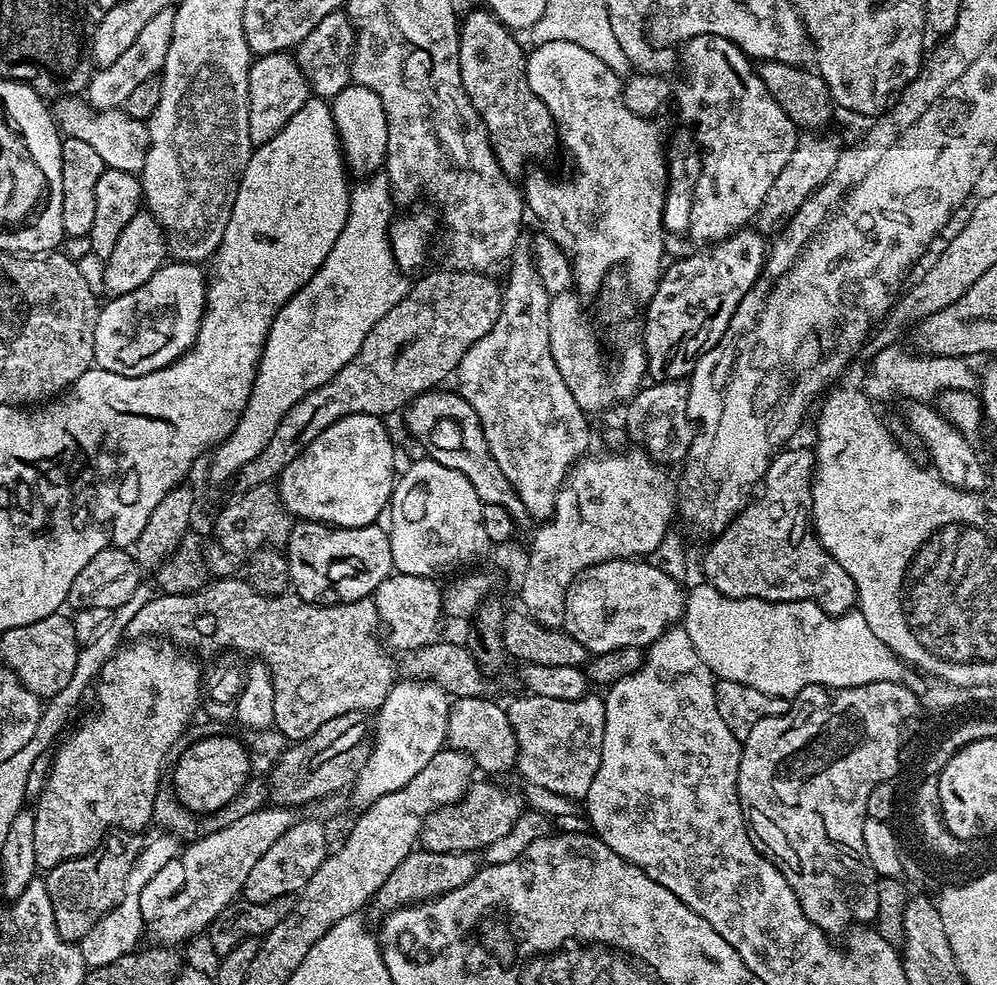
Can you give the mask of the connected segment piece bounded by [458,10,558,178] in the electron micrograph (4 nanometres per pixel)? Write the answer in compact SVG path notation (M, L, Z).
M473 10L459 21L460 29L460 73L462 74L462 86L488 131L488 137L492 139L492 149L507 176L520 178L525 175L524 160L531 156L548 156L555 148L558 148L558 129L556 120L550 114L550 110L530 90L530 82L526 78L526 48L523 48L507 25L497 20L488 10Z

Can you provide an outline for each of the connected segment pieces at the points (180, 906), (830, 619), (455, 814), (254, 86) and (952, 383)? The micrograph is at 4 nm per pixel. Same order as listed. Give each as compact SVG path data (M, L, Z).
M265 806L226 826L226 830L191 841L180 855L166 862L166 866L142 886L140 909L147 935L152 935L157 945L180 946L195 932L203 933L214 918L243 893L254 862L258 862L297 819L297 813L291 808Z
M700 582L697 588L688 588L684 601L682 627L690 634L694 650L710 666L713 676L754 686L762 694L795 698L806 686L823 688L857 688L863 684L876 684L880 680L892 681L892 670L901 661L870 630L864 613L859 610L831 616L813 600L739 600L722 594L713 584Z
M480 779L469 786L468 792L458 802L442 806L437 812L431 812L427 816L424 828L420 831L423 851L479 853L514 830L518 818L526 811L523 795L519 791L499 788L488 781L491 779Z
M271 52L256 56L248 71L248 137L253 145L270 142L298 110L310 99L308 79L288 52Z
M901 346L884 348L878 353L878 358L868 368L864 376L862 391L869 400L879 402L897 392L900 396L909 396L912 402L928 402L941 394L953 390L972 390L977 387L977 373L968 369L969 361L959 356L930 356L907 352Z

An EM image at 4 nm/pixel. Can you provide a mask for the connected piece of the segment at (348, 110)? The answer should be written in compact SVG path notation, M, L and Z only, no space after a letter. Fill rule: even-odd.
M353 82L334 96L330 103L348 170L358 178L379 171L384 165L389 146L389 123L386 122L381 98L369 87Z

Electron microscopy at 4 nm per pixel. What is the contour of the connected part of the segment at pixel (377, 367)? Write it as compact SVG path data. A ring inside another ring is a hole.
M442 268L422 277L417 283L415 281L409 287L406 298L402 298L385 318L380 318L374 324L374 329L370 330L362 346L359 347L358 354L330 382L304 395L287 411L278 429L274 430L273 437L258 457L242 466L240 473L233 477L232 484L236 486L235 491L242 493L246 489L253 489L254 486L275 481L281 470L288 466L306 445L322 430L342 417L358 413L387 417L386 414L401 411L414 397L441 385L438 383L446 376L451 377L465 356L466 350L493 329L494 322L501 313L503 289L490 277L491 275L487 273Z

